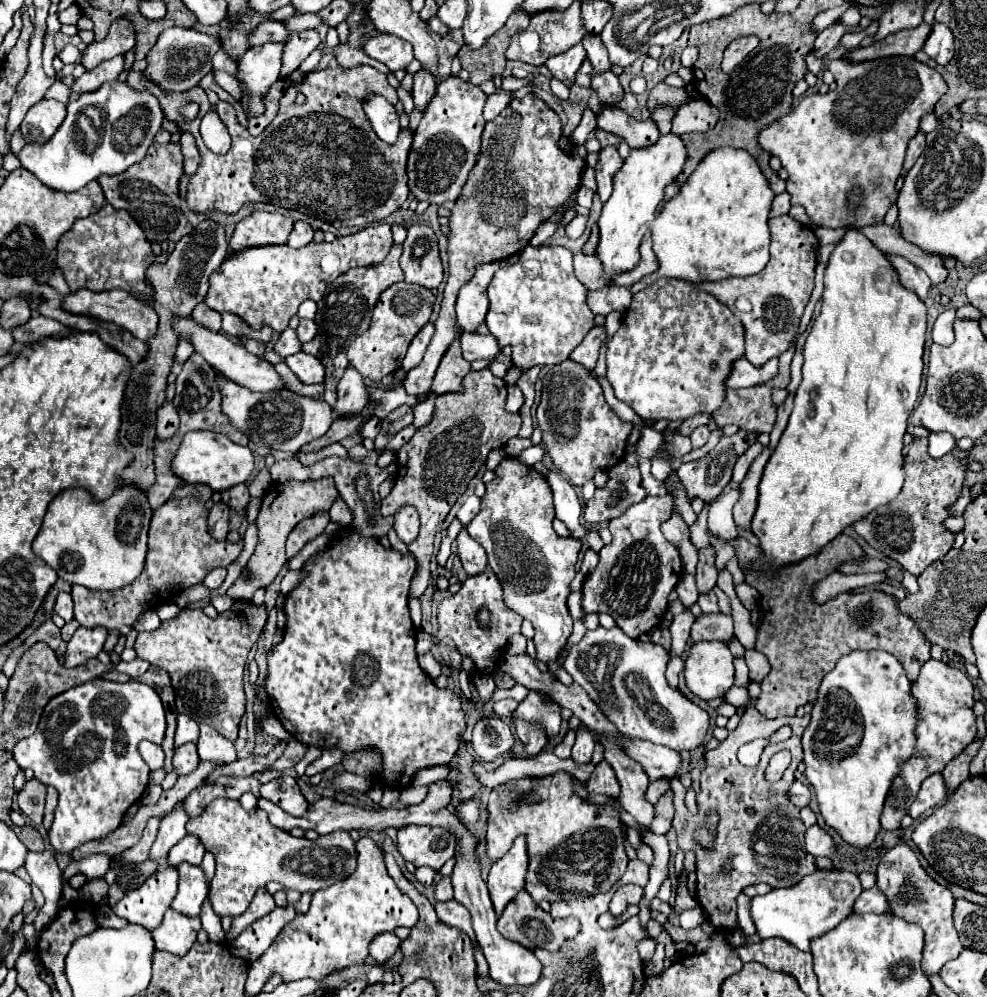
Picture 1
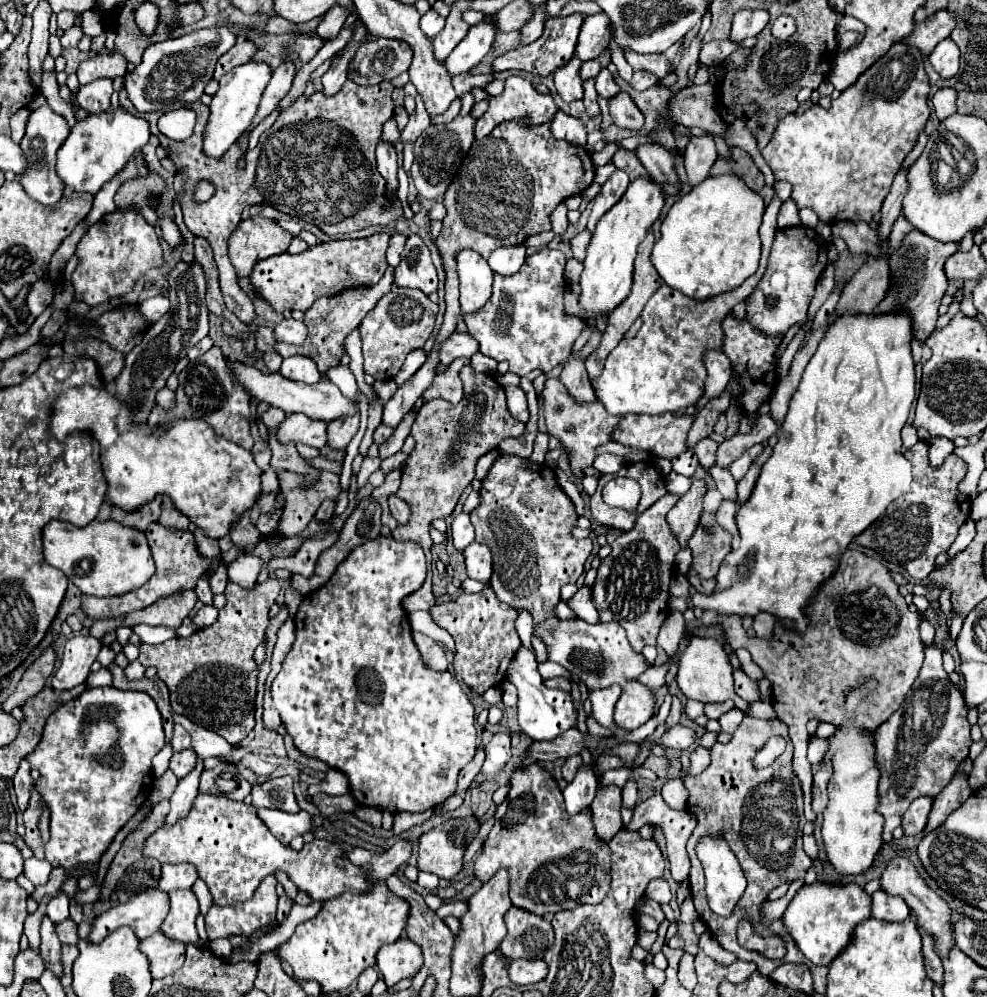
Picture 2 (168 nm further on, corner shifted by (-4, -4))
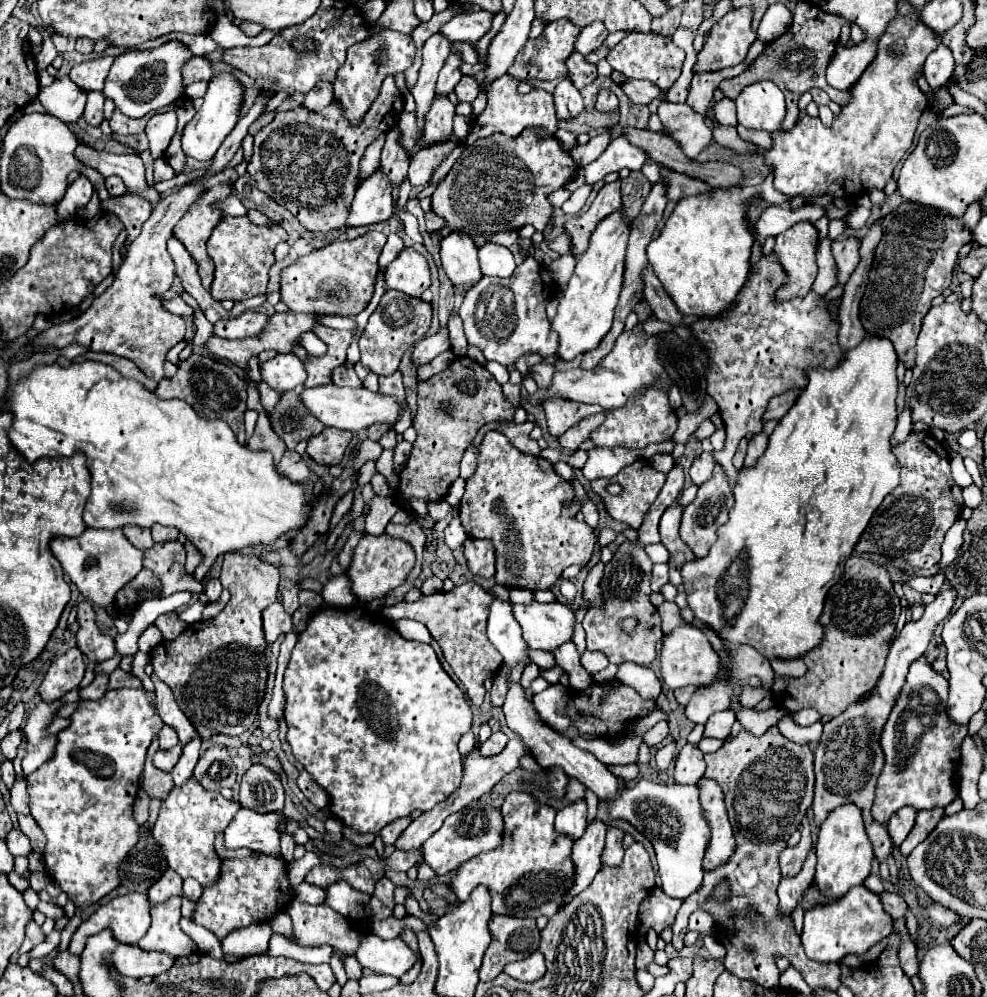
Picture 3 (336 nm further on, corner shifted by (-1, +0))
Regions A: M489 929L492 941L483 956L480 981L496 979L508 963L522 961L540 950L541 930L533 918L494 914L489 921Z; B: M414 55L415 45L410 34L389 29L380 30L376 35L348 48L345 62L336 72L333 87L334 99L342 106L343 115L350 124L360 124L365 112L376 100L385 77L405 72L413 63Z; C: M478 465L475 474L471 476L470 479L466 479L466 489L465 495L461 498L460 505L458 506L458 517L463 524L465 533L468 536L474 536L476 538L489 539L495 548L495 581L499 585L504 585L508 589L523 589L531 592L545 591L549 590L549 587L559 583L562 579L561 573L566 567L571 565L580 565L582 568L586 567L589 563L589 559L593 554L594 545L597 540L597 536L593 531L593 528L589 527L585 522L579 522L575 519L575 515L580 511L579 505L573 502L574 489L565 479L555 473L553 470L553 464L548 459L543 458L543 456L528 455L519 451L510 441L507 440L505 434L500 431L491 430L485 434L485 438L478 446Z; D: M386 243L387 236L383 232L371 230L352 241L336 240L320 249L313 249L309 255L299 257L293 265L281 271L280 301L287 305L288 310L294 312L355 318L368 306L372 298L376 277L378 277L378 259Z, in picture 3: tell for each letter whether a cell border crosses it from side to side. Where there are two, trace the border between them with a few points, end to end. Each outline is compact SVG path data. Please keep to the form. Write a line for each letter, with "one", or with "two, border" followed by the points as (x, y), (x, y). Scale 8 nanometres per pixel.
A: one
B: one
C: one
D: one

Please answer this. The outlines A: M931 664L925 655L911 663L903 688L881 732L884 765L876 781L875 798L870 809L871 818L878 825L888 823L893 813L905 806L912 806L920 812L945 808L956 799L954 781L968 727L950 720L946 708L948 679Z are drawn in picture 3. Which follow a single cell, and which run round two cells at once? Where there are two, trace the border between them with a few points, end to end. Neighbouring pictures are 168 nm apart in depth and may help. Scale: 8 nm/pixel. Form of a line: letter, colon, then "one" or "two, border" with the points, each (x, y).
A: one

